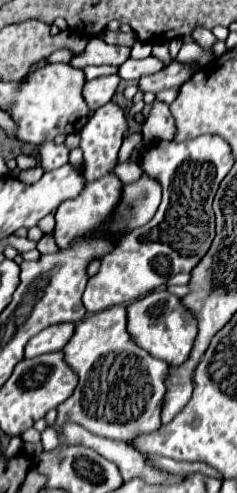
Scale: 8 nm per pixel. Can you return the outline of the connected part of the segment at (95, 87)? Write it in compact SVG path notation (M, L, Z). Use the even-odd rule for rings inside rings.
M110 75L110 77L98 77L92 79L84 85L84 99L88 103L90 109L98 109L102 105L106 105L112 95L116 93L116 87L120 85L120 77L118 75Z

